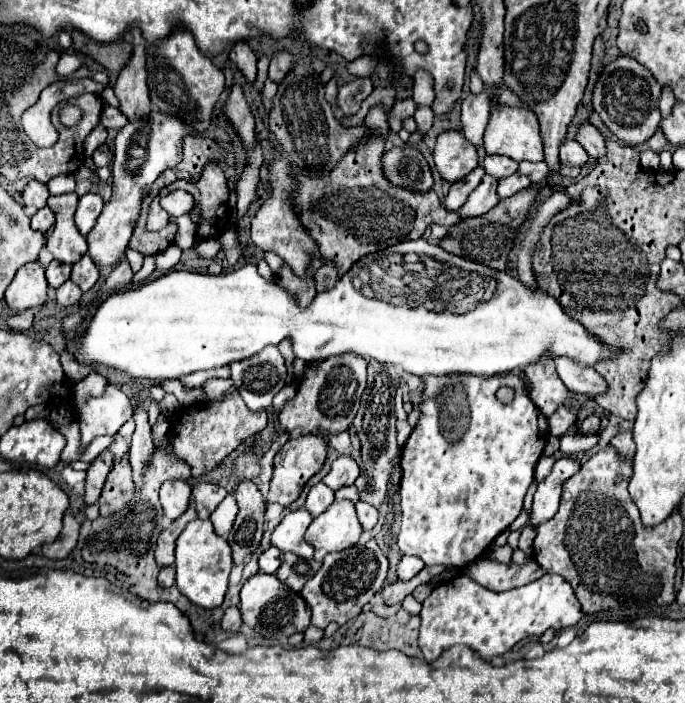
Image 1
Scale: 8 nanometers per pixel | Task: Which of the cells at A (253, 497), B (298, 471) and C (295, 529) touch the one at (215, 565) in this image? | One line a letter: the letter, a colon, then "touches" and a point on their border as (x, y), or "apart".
A: touches (230, 549)
B: apart
C: apart

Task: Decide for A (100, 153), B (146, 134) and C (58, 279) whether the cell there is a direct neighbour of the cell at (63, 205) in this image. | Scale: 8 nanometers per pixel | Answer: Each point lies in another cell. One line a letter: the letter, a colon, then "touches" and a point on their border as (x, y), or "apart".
A: apart
B: touches (86, 244)
C: touches (62, 262)

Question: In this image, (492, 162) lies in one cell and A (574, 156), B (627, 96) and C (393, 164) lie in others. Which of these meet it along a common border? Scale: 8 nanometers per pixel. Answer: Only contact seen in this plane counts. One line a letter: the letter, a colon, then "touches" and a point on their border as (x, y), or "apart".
A: apart
B: apart
C: apart

